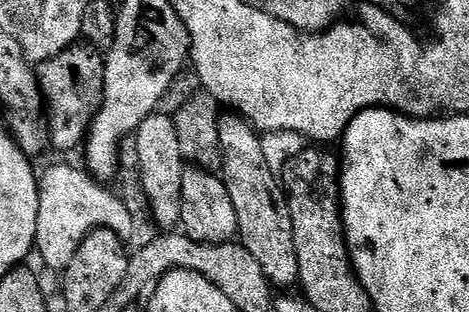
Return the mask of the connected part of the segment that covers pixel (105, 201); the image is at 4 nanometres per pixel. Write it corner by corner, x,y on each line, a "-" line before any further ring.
61,163
58,167
49,167
39,179
41,192
39,193
39,221
37,222
37,242
35,244
36,254
41,254
41,259
57,273
64,272
66,265
75,257
75,249
79,249
81,242
95,229
109,227
117,235
129,237
133,231
133,215
129,207
113,191
108,191
102,180
93,178
88,170
77,167
68,167

